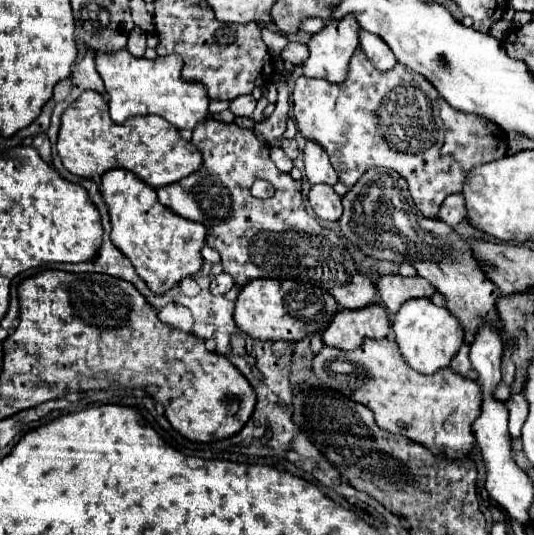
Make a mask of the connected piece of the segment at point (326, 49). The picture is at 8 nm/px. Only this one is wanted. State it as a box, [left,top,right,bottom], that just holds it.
[302,16,358,84]

